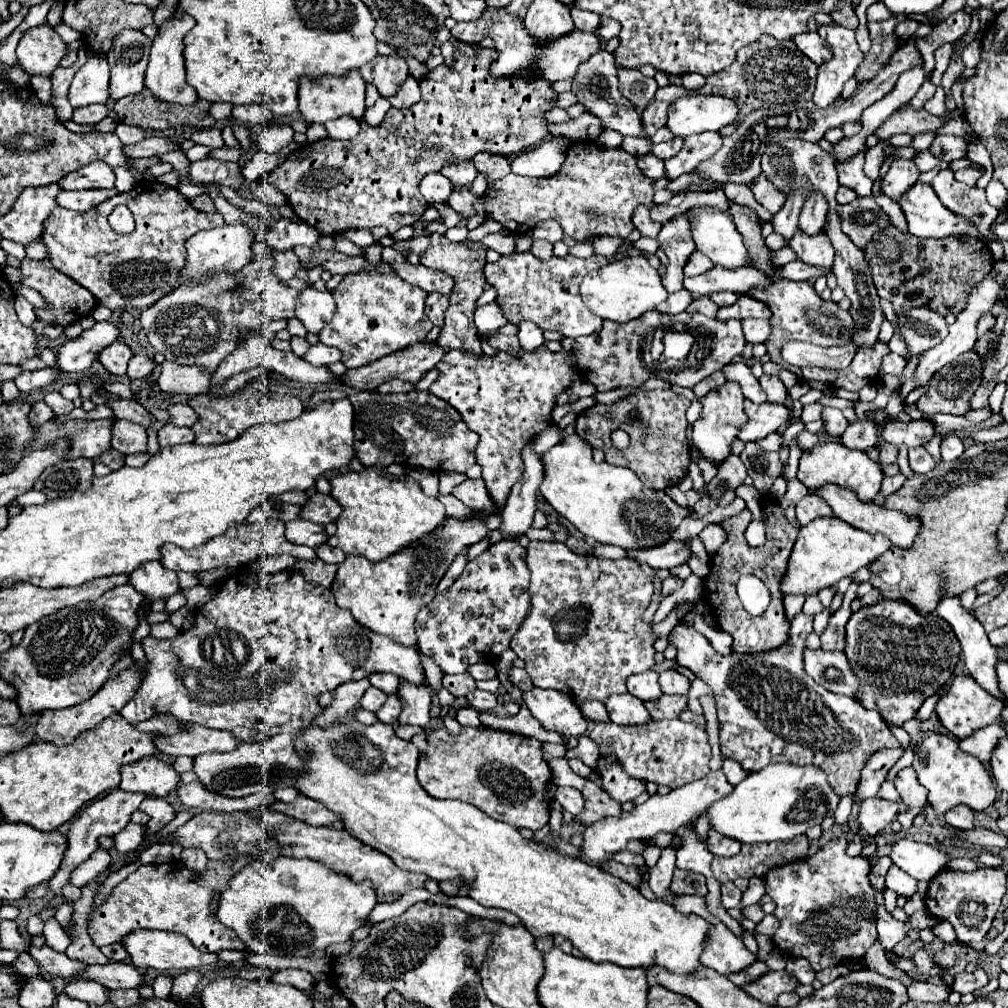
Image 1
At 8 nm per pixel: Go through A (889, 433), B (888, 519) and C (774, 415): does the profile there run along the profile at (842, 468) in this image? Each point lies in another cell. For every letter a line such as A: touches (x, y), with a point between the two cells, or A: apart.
A: apart
B: touches (845, 489)
C: apart

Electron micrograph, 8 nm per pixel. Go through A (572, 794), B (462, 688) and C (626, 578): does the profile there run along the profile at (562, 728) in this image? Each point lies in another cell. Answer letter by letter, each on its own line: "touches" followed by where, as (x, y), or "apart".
A: apart
B: apart
C: touches (557, 690)

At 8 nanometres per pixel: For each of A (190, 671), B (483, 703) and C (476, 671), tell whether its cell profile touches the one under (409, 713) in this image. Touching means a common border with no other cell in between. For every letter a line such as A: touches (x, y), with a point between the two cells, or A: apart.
A: touches (411, 682)
B: apart
C: apart

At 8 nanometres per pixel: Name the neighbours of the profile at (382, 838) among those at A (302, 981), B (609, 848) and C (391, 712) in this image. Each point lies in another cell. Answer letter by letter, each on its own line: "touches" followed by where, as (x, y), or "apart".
A: apart
B: touches (589, 861)
C: touches (386, 724)

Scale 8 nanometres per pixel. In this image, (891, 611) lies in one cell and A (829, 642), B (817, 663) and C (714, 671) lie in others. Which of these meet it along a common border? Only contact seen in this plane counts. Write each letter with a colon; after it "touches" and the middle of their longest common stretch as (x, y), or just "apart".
A: touches (844, 631)
B: touches (852, 670)
C: touches (871, 709)

